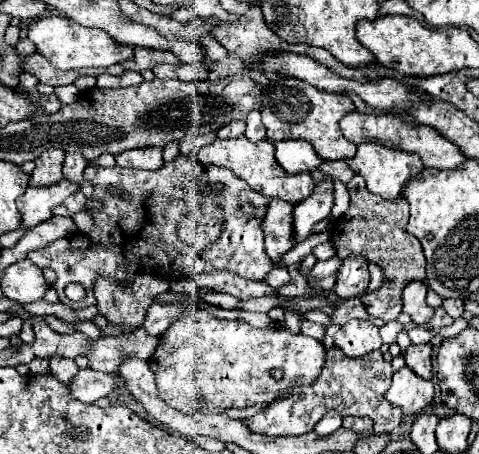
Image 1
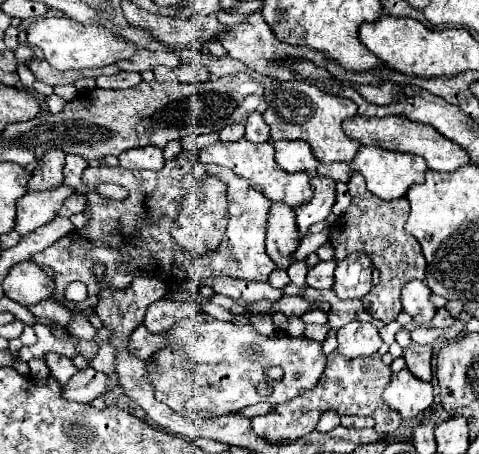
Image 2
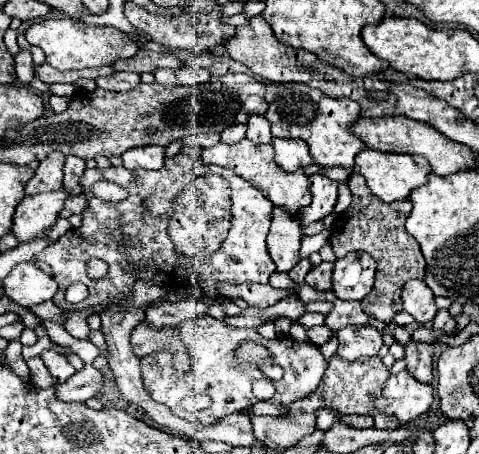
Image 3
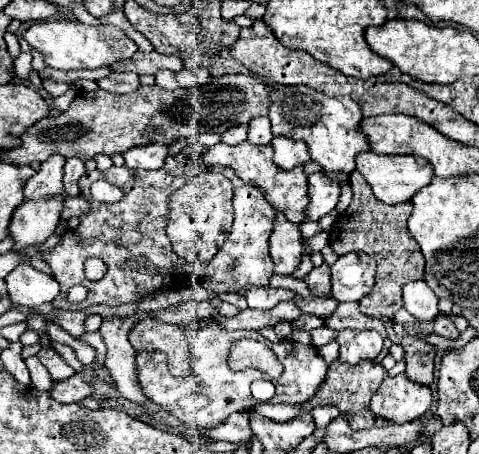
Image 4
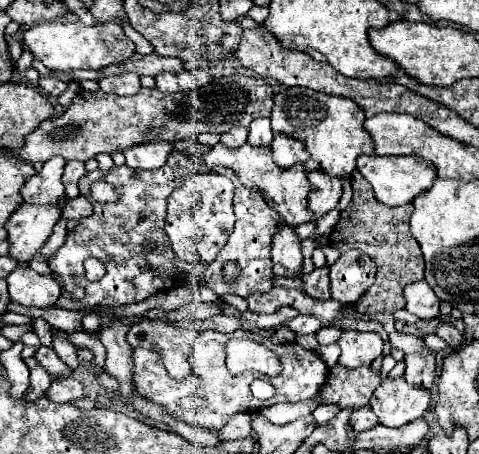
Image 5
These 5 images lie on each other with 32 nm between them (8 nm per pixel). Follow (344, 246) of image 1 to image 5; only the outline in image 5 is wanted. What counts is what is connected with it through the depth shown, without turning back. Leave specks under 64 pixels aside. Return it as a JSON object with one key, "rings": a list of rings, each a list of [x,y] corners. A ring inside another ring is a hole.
{"rings":[[[354,170],[350,174],[350,182],[354,188],[352,202],[330,232],[330,246],[336,248],[340,254],[348,250],[362,250],[376,262],[376,280],[372,288],[356,302],[356,310],[360,314],[394,314],[396,310],[404,308],[402,290],[408,282],[424,280],[424,256],[420,252],[420,244],[412,238],[408,220],[412,214],[412,204],[404,206],[386,206],[374,198],[372,186],[364,180],[364,176]]]}

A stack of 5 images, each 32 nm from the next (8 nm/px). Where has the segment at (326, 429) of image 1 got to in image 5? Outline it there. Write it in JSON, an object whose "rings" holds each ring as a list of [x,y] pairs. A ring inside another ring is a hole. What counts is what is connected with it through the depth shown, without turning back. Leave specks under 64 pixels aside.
{"rings":[[[320,404],[320,406],[312,412],[312,416],[314,416],[314,420],[316,420],[318,426],[324,426],[324,424],[328,424],[338,412],[340,412],[340,408],[338,408],[336,404]]]}

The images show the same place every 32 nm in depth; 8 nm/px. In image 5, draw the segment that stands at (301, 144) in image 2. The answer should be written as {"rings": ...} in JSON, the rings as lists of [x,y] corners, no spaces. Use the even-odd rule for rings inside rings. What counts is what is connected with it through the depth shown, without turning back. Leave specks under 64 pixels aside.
{"rings":[[[274,136],[270,148],[272,148],[272,158],[280,168],[292,168],[294,164],[304,164],[310,158],[304,144],[288,136]]]}

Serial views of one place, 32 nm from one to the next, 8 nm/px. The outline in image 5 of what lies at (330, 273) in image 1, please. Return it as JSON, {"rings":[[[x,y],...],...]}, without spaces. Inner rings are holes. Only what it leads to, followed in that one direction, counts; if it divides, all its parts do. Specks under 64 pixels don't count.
{"rings":[[[328,266],[314,268],[310,274],[302,276],[302,282],[306,286],[306,294],[312,298],[328,300],[330,298],[330,276],[328,276]]]}

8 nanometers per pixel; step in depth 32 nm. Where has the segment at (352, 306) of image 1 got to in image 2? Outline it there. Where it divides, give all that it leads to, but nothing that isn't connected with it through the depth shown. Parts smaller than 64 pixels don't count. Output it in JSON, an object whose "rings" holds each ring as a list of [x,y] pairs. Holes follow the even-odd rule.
{"rings":[[[310,288],[310,290],[306,290],[304,298],[330,304],[331,312],[328,313],[328,325],[332,329],[340,329],[352,320],[370,322],[370,316],[366,314],[360,300],[341,300],[336,296],[334,290],[314,290],[314,288]]]}

